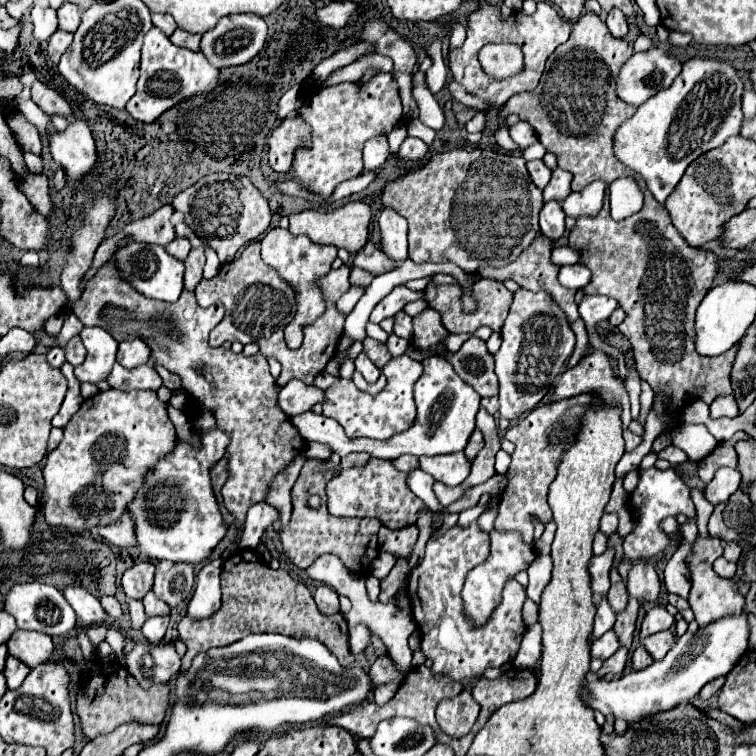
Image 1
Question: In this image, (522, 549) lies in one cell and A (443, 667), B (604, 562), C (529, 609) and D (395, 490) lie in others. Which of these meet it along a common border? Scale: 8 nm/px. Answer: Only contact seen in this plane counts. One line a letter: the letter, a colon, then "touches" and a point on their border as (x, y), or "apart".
A: touches (464, 584)
B: apart
C: apart
D: apart

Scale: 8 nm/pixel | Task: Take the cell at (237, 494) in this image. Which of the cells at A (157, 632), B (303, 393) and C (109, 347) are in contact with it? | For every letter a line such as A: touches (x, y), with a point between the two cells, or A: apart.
A: apart
B: touches (279, 407)
C: touches (104, 329)

